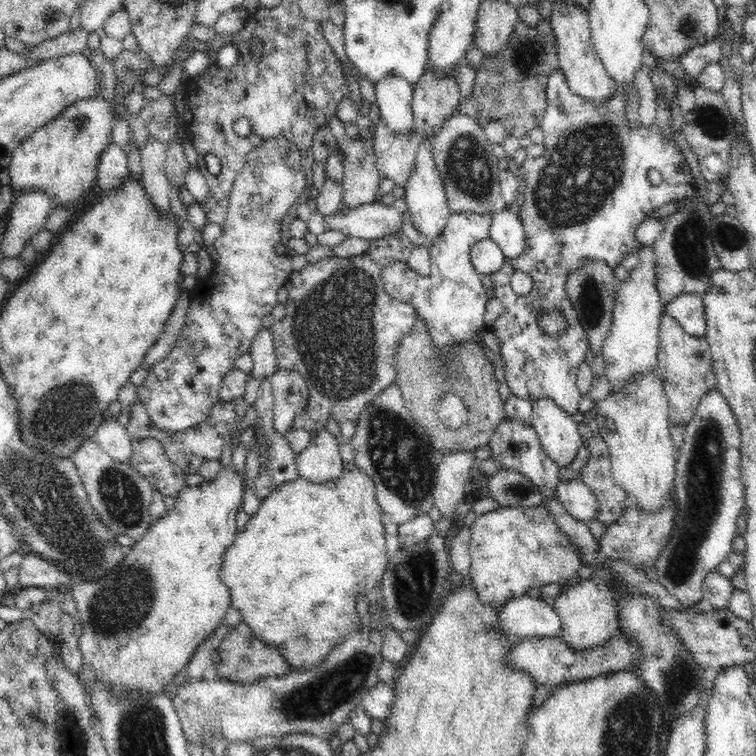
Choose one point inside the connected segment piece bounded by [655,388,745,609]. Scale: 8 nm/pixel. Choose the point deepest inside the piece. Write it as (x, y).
(709, 495)

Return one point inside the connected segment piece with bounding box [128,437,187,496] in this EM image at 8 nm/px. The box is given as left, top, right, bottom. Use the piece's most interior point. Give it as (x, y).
(149, 458)

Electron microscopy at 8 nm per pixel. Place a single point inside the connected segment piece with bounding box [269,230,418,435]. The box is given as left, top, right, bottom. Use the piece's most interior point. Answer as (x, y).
(341, 331)

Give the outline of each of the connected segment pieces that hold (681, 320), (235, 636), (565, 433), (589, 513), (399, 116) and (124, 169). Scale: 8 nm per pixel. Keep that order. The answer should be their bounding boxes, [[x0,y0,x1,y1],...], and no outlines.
[[664,294,707,337],[213,621,292,683],[532,398,584,468],[556,479,598,521],[375,74,417,134],[95,144,131,192]]

